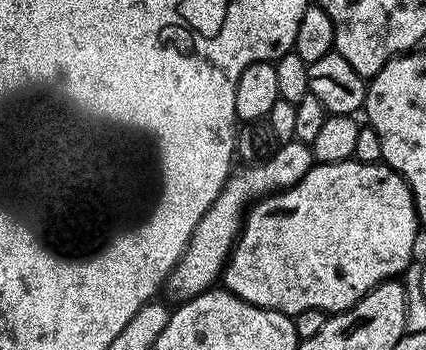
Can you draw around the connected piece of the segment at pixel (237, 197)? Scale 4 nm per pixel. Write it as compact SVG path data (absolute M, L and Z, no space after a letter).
M293 139L288 144L280 144L275 156L260 164L243 166L232 171L228 176L221 194L209 206L209 210L197 222L181 258L175 264L175 269L167 275L165 292L175 299L175 302L192 300L197 294L206 292L222 277L227 260L231 256L231 250L235 247L235 241L243 226L243 221L252 204L277 192L283 192L292 188L309 170L314 168L317 161L311 152L309 144Z

